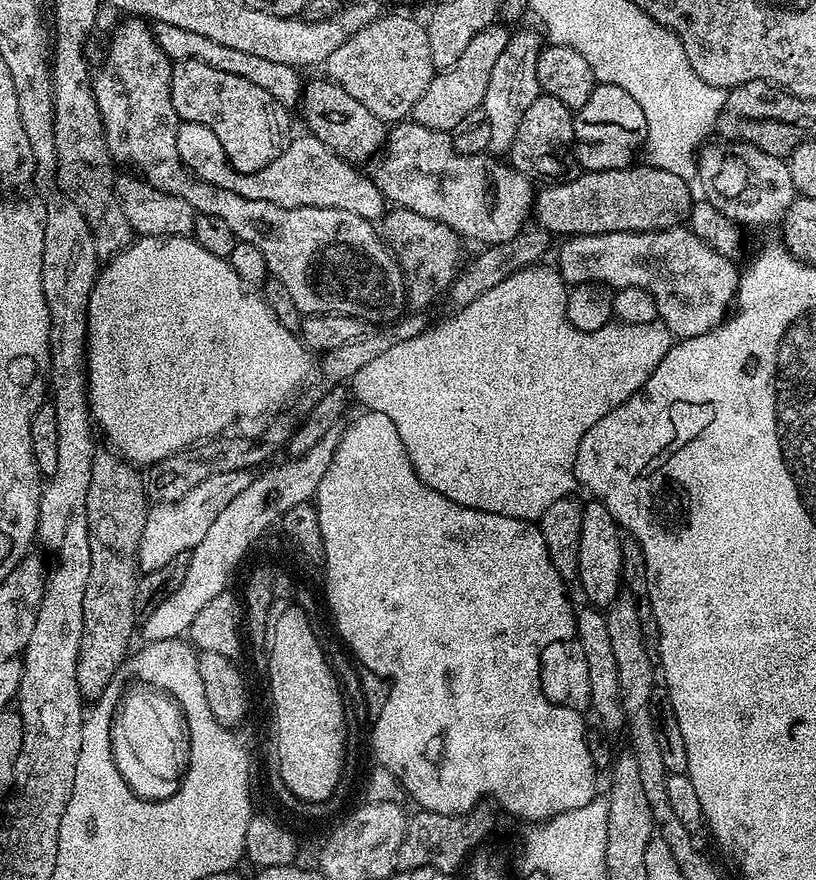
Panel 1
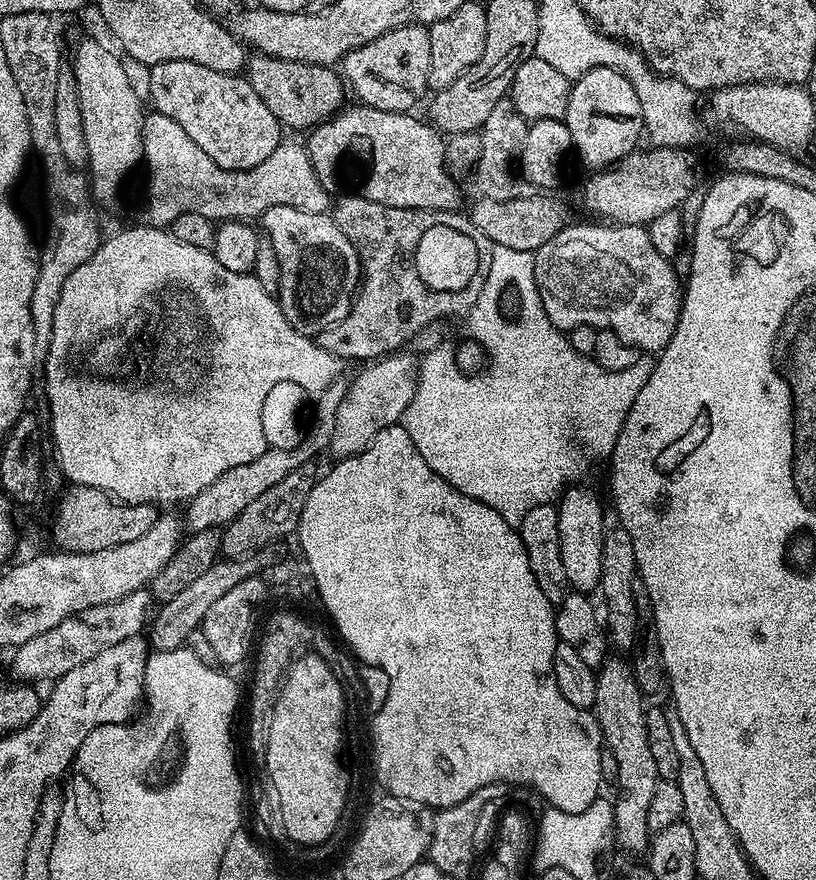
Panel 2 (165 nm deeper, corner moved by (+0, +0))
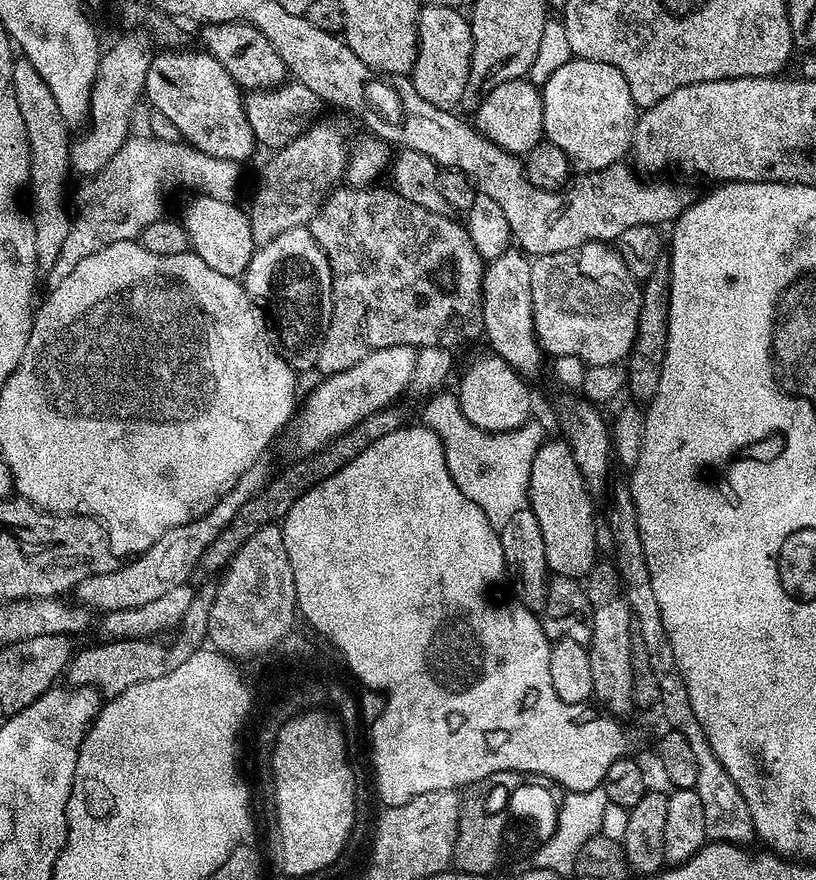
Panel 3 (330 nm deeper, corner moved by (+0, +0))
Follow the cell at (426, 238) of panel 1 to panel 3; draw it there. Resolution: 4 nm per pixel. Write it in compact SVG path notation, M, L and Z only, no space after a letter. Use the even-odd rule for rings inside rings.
M337 186L324 201L322 207L313 212L310 227L318 246L328 255L328 261L332 267L332 313L330 314L330 326L324 331L320 339L320 349L316 355L315 371L320 371L321 377L333 376L342 370L350 370L354 362L362 362L366 354L374 354L374 350L382 350L386 346L410 346L417 350L422 348L450 348L459 349L459 344L467 340L481 339L484 336L484 319L482 318L482 282L486 261L474 250L474 242L470 242L470 234L463 223L455 224L451 215L439 216L422 206L414 206L414 202L406 202L402 194L398 194L391 187L365 186L353 188L351 186Z

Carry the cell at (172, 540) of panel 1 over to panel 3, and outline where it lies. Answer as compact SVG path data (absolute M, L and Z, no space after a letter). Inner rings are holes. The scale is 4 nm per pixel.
M386 346L382 350L374 350L374 354L366 354L362 362L354 362L350 370L323 377L319 381L321 384L305 400L303 397L298 412L300 422L296 428L297 453L311 454L322 450L358 426L362 418L395 405L399 401L396 399L404 391L409 391L416 369L416 354L417 349L410 346Z

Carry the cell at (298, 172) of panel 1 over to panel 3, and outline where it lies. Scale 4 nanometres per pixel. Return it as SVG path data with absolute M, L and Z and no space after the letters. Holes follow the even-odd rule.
M149 134L129 135L118 154L114 154L114 158L110 158L100 172L81 186L76 196L76 208L74 204L71 213L70 234L66 234L58 262L54 262L46 274L47 283L53 285L62 282L62 278L67 278L74 266L78 266L86 254L94 254L94 250L114 242L136 240L142 229L150 226L150 222L165 215L164 192L171 188L189 188L192 194L235 201L236 187L240 184L240 168L237 161L202 154L186 142L160 141Z

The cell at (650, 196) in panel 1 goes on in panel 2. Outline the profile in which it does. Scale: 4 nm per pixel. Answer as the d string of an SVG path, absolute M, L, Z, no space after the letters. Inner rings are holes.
M525 194L514 198L513 200L485 200L476 198L472 204L472 212L470 211L470 219L474 226L478 226L478 230L482 230L482 234L486 234L486 238L494 246L510 246L510 250L526 250L535 254L546 242L550 242L550 238L554 238L554 234L558 234L569 223L570 217L564 209L564 204L560 200L555 200L552 194Z

